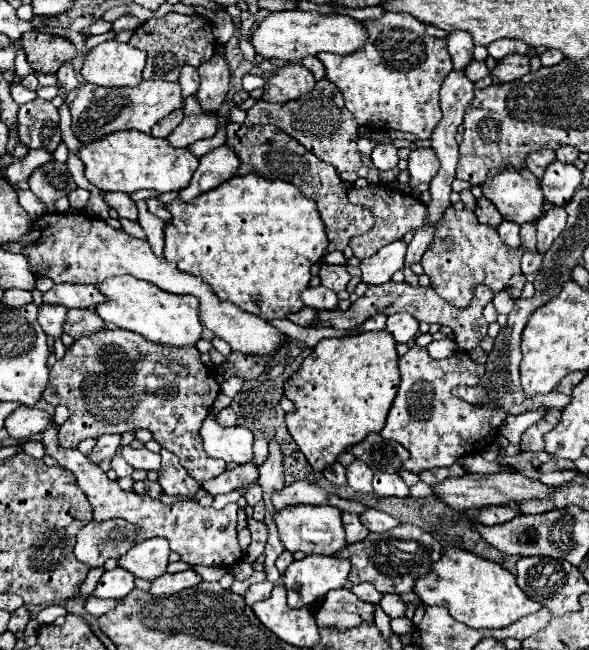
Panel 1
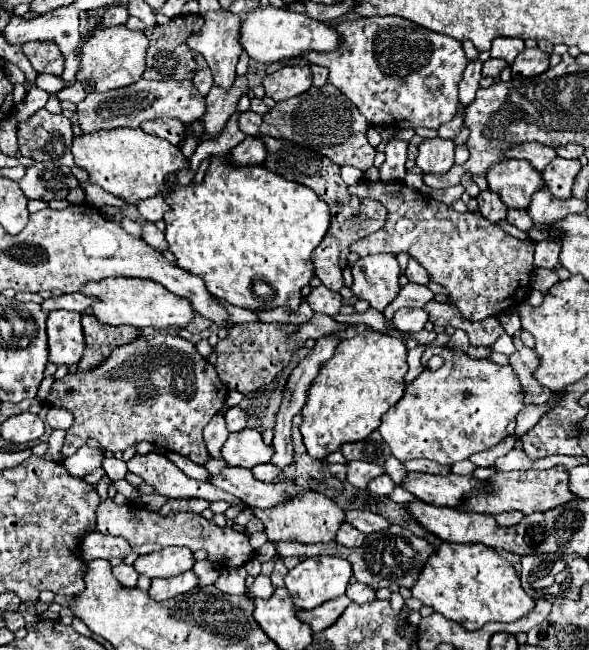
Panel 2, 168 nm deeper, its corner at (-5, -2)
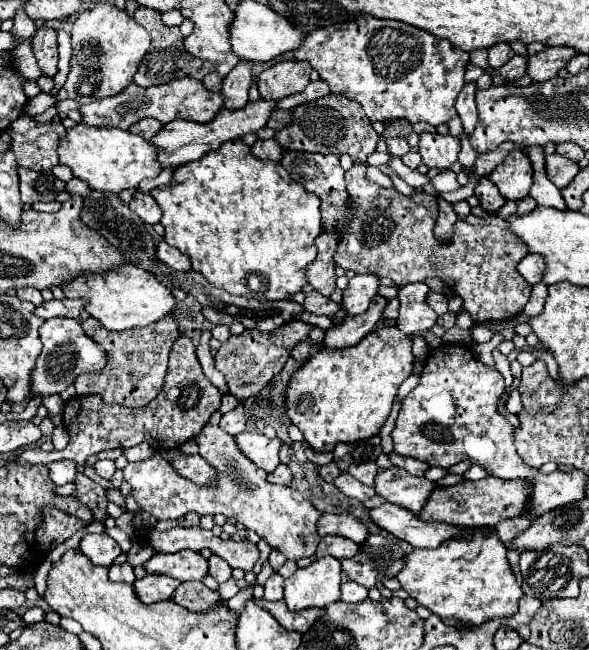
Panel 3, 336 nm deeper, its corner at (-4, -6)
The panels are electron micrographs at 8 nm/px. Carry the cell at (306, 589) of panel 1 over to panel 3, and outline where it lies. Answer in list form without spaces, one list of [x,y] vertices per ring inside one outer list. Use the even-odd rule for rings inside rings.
[[[325,556],[321,560],[311,562],[307,568],[297,568],[293,576],[285,580],[285,602],[291,612],[305,610],[305,608],[325,608],[331,602],[337,602],[341,598],[341,562]]]

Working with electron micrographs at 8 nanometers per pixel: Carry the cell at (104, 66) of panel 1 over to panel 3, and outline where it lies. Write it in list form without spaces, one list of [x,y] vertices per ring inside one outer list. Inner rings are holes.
[[[99,2],[95,8],[89,8],[77,16],[71,30],[71,42],[71,72],[57,98],[73,98],[79,104],[87,104],[97,98],[115,96],[133,82],[137,66],[143,60],[151,38],[143,26],[127,16],[125,10],[119,10],[107,2]]]

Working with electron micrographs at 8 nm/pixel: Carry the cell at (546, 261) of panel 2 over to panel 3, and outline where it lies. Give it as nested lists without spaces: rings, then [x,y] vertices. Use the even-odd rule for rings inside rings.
[[[527,254],[527,256],[517,264],[517,272],[519,272],[529,284],[541,282],[543,270],[545,270],[545,262],[543,262],[543,258],[539,258],[537,254]]]

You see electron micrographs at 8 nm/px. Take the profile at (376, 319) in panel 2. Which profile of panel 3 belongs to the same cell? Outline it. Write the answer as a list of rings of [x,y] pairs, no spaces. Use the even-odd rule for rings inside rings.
[[[311,312],[301,314],[299,320],[309,322],[309,324],[313,324],[313,326],[319,326],[319,328],[323,328],[323,330],[333,327],[333,320],[331,320],[331,318],[327,318],[327,316],[315,316],[315,314],[311,314]]]

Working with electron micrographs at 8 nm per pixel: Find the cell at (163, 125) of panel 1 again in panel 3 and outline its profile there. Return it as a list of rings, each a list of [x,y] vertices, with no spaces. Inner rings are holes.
[[[145,118],[145,120],[137,122],[135,126],[131,126],[129,132],[137,134],[137,136],[143,136],[145,140],[151,140],[151,138],[161,130],[161,126],[163,126],[163,124],[161,124],[159,120],[155,120],[155,118]]]

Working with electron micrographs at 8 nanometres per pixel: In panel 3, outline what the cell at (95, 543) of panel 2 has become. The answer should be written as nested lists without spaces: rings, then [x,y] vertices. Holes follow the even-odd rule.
[[[85,534],[79,548],[93,564],[101,566],[111,566],[113,560],[121,554],[121,546],[107,534]]]

